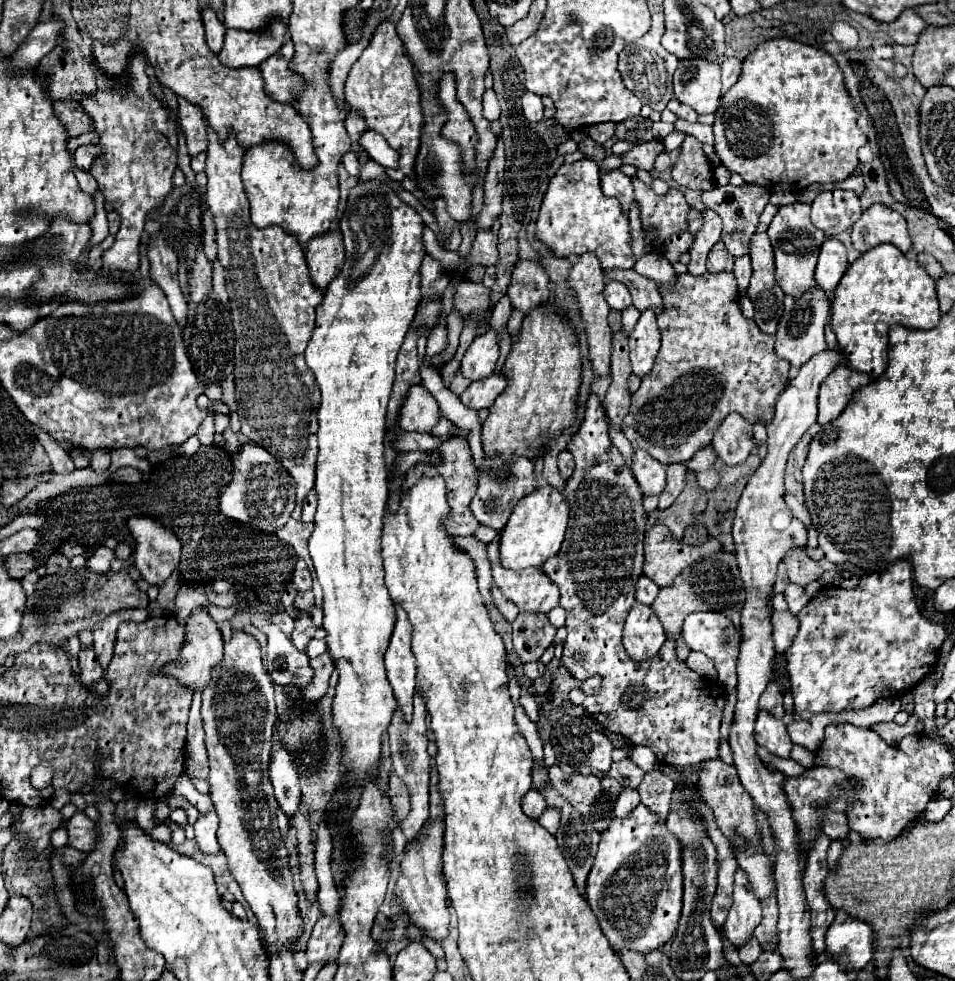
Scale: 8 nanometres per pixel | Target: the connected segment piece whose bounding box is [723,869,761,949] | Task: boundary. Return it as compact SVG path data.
M741 869L735 871L735 889L733 889L733 907L723 927L725 939L731 947L739 949L753 937L755 927L761 921L761 901L753 895L749 881Z

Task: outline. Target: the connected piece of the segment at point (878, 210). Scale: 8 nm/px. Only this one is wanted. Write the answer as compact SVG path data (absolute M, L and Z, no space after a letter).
M873 203L861 219L853 225L853 247L859 253L867 253L869 249L891 243L899 247L903 253L911 249L911 237L907 233L907 221L901 213L881 203Z

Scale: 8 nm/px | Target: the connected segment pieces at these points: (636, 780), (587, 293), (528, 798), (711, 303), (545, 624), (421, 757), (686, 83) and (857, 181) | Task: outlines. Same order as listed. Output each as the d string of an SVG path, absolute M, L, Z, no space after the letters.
M623 759L623 761L619 761L619 763L613 763L607 775L613 777L613 779L617 779L619 783L623 783L623 787L633 787L633 789L637 789L645 773L643 773L633 761Z
M585 253L579 259L579 263L573 265L571 275L569 275L569 285L579 297L579 309L581 309L583 321L587 323L587 341L589 341L589 357L591 357L591 363L593 363L593 371L599 377L607 375L609 365L611 365L611 339L613 339L613 333L611 333L611 327L609 327L609 321L607 321L609 305L603 297L605 281L603 281L603 267L601 267L601 261L597 259L597 255Z
M529 789L529 791L525 793L525 797L521 799L521 809L523 809L523 813L525 813L527 817L531 817L531 819L537 819L537 817L545 811L545 807L547 807L547 803L545 803L543 795L537 793L535 789Z
M689 271L677 275L673 285L659 285L663 297L663 313L657 317L661 329L661 349L653 369L641 379L641 387L633 393L631 409L621 423L621 431L633 449L647 451L663 465L687 463L699 449L711 443L723 419L737 411L751 425L771 423L775 403L789 387L791 365L773 351L775 337L763 333L753 319L743 317L739 305L739 289L733 273L705 273L693 277Z
M519 613L513 621L513 645L521 661L537 661L553 643L555 631L545 613Z
M417 693L415 695L415 709L413 709L413 719L411 723L405 723L403 713L397 709L393 713L391 725L389 725L389 735L391 735L391 757L393 757L393 771L397 773L399 779L409 787L411 793L411 813L409 817L401 823L401 829L407 839L415 839L417 833L421 831L423 823L429 819L429 779L431 779L431 761L427 755L427 729L425 729L425 699Z
M683 59L673 75L673 87L675 99L679 99L685 105L691 105L699 115L715 113L721 99L721 65L717 61L705 59Z
M851 175L851 177L847 177L845 181L835 183L835 187L837 187L837 189L851 189L851 191L855 191L857 195L861 195L863 189L865 189L861 175Z

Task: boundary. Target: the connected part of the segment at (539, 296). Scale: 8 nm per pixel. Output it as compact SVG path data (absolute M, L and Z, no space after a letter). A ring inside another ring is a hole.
M519 259L519 263L511 271L511 283L507 291L513 309L523 313L547 303L549 291L549 277L539 261Z

